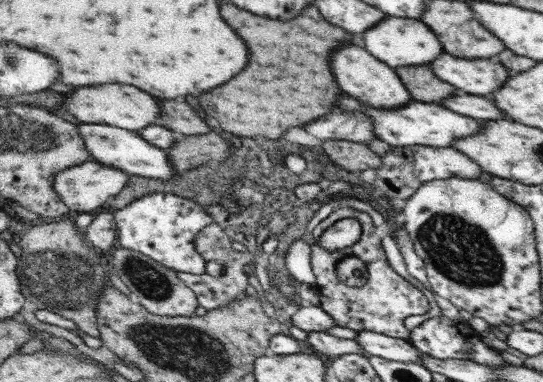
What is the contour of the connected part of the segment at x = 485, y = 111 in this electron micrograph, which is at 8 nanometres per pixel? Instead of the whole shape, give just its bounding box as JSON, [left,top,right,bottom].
[442,93,506,119]

